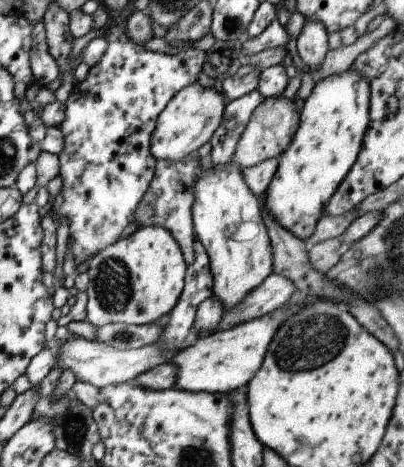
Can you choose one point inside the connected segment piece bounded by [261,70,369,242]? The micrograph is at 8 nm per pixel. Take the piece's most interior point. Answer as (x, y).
(333, 119)

